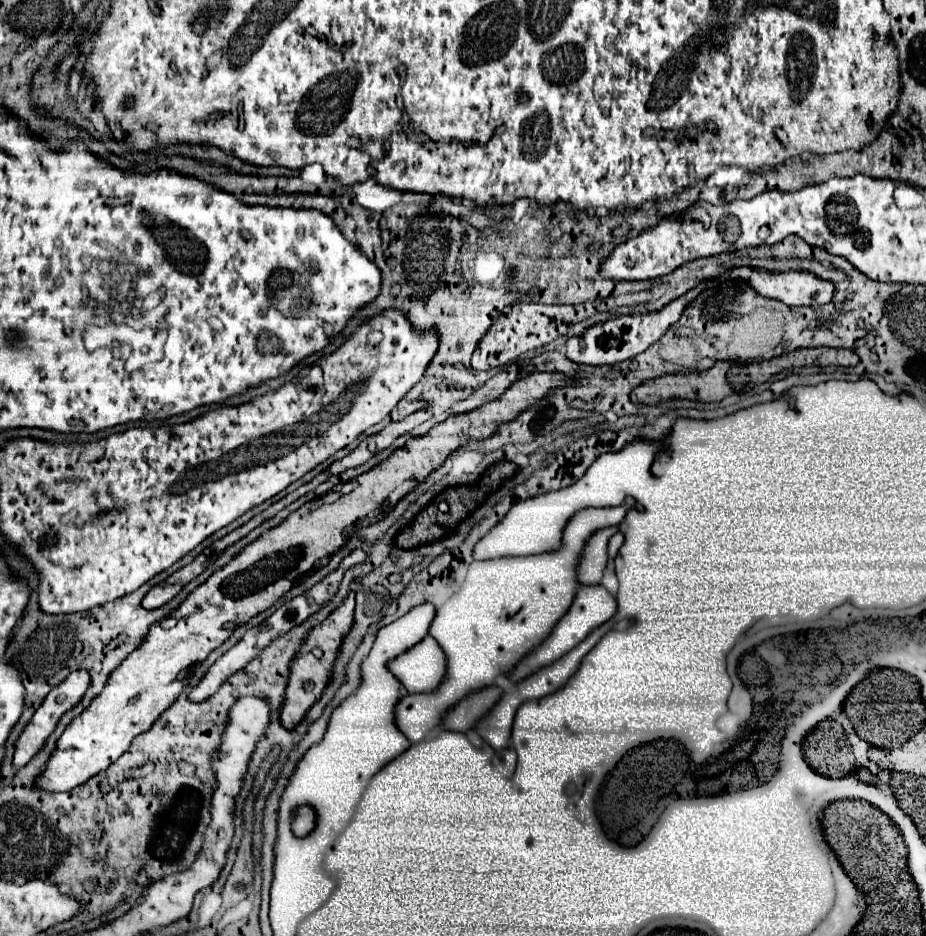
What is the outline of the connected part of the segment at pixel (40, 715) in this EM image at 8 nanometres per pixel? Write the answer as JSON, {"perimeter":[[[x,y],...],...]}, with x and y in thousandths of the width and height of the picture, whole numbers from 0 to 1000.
{"perimeter":[[[80,717],[78,721],[73,721],[73,725],[71,725],[69,730],[60,732],[60,734],[52,740],[52,745],[48,747],[48,753],[43,753],[43,757],[37,762],[35,770],[28,775],[26,783],[24,783],[22,790],[17,792],[17,802],[15,802],[15,817],[17,817],[17,819],[26,819],[26,817],[48,798],[50,790],[52,790],[54,783],[60,779],[65,766],[89,749],[89,745],[91,745],[91,740],[95,738],[95,734],[97,734],[97,721],[95,721],[95,717]]]}

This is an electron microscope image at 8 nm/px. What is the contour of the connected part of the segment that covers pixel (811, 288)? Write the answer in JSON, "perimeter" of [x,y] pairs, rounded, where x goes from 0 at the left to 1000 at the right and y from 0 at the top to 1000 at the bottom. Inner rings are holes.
{"perimeter":[[[814,287],[808,304],[823,317],[866,328],[892,326],[898,322],[901,315],[901,304],[896,300],[888,300],[881,294],[868,290],[832,292]]]}

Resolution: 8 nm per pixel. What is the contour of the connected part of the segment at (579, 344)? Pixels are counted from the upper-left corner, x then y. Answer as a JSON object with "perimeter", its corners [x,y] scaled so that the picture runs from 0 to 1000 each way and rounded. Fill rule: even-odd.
{"perimeter":[[[754,304],[749,311],[743,311],[741,315],[728,319],[724,326],[719,326],[715,332],[711,334],[698,334],[698,337],[672,337],[667,341],[648,345],[637,349],[631,358],[626,360],[618,360],[611,366],[611,381],[620,388],[633,388],[633,390],[663,390],[676,384],[683,384],[687,379],[691,379],[693,375],[698,375],[702,369],[706,369],[719,354],[724,347],[728,347],[734,339],[737,332],[756,315],[760,313],[762,307]]]}

